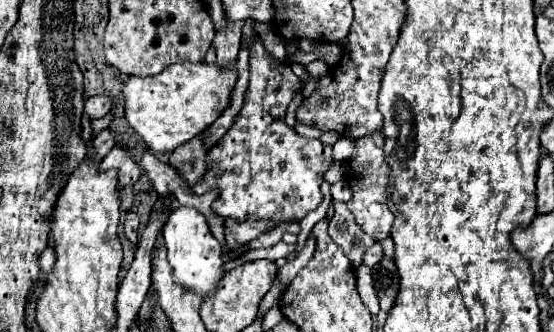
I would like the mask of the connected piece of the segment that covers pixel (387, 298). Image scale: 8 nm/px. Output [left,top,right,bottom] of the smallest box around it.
[371,255,399,311]

